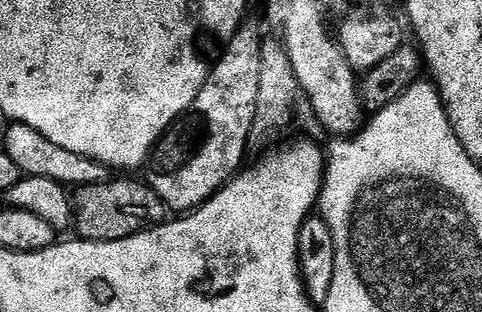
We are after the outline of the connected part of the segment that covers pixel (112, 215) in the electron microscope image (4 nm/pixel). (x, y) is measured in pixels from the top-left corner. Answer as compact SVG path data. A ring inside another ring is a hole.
M109 179L104 185L91 185L76 189L74 193L74 229L86 241L121 241L147 229L156 229L169 220L170 210L163 199L153 191L151 184L140 181L116 181Z

